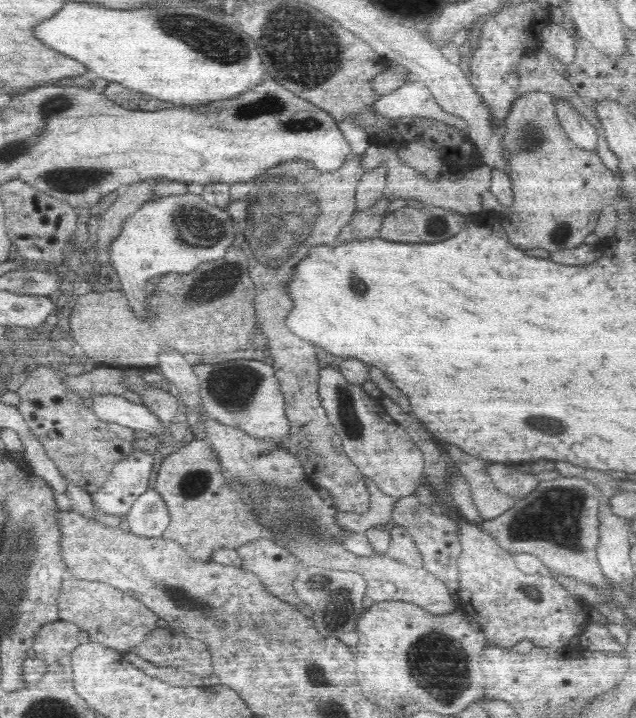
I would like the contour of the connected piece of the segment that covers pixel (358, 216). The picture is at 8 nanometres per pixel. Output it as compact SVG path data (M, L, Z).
M380 198L371 207L356 211L345 227L339 232L336 243L378 237L385 217L384 212L386 212L386 208L390 204L391 200Z

